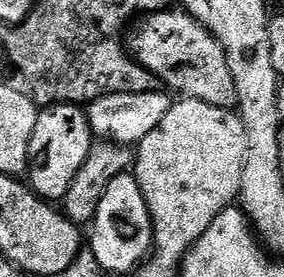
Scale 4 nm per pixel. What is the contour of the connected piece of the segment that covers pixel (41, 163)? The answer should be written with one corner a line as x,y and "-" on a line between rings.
56,103
54,107
44,107
37,117
37,126
33,129
33,141
29,141
29,186
40,199
48,201
61,201
65,193
69,193
69,185
73,185
73,177
85,165
85,157
89,157
93,136
91,122
86,110
73,103

